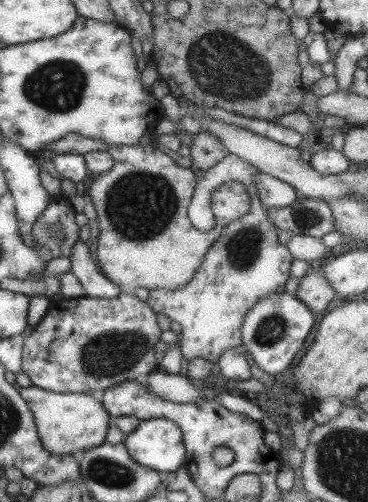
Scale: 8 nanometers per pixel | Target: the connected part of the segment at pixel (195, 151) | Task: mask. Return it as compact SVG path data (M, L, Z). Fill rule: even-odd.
M207 131L197 133L194 138L190 149L190 156L193 159L191 170L193 170L197 178L201 178L213 166L216 166L223 158L226 158L229 153L225 145L221 143L221 139L211 133L207 133Z

